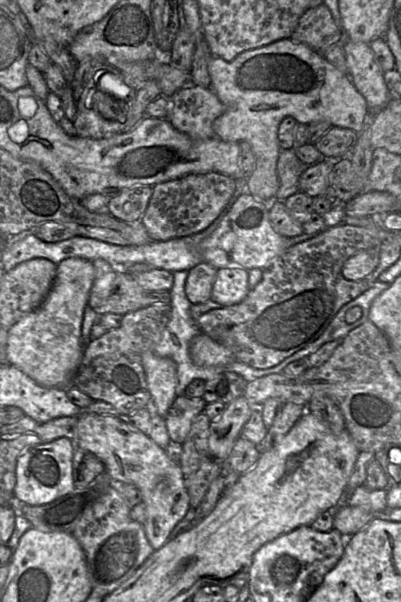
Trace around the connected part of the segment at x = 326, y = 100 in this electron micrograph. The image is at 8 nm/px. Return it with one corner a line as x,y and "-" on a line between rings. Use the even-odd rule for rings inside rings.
281,39
242,52
230,62
212,56
208,62
208,72
210,89
223,105
223,113
213,122
215,136
225,142
245,141
250,144
255,167
247,176
246,191
269,205
277,200
277,161
281,151
278,128
285,117
292,117
297,123
305,125
326,121
331,126
348,128
358,134
369,113
365,98
347,74
338,70
323,55
291,39

